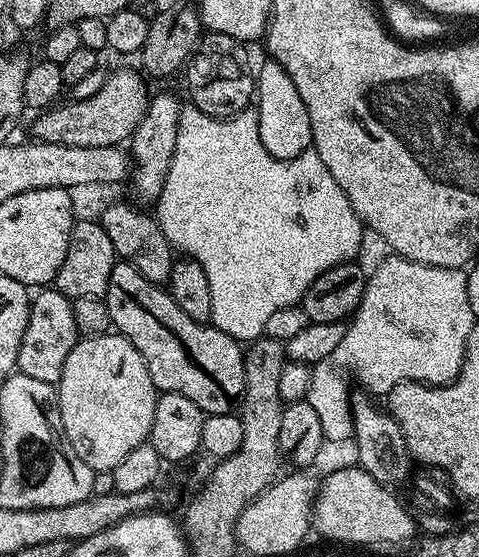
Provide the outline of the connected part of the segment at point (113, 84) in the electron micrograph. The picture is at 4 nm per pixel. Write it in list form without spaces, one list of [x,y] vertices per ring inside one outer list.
[[[112,69],[105,84],[101,84],[93,96],[76,98],[68,101],[68,106],[56,104],[42,111],[31,126],[35,133],[32,135],[40,142],[73,144],[77,148],[105,148],[126,143],[137,124],[141,124],[141,116],[145,116],[149,101],[148,79],[136,70]]]

